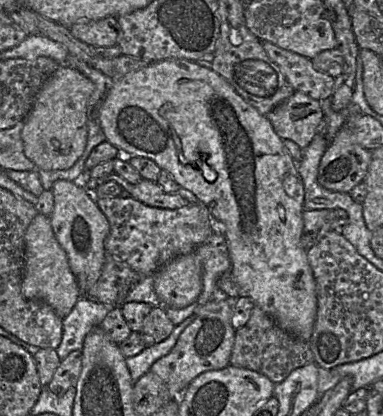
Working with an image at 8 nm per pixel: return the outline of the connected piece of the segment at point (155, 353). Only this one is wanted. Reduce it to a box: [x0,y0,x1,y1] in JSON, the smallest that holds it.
[126,313,195,383]

